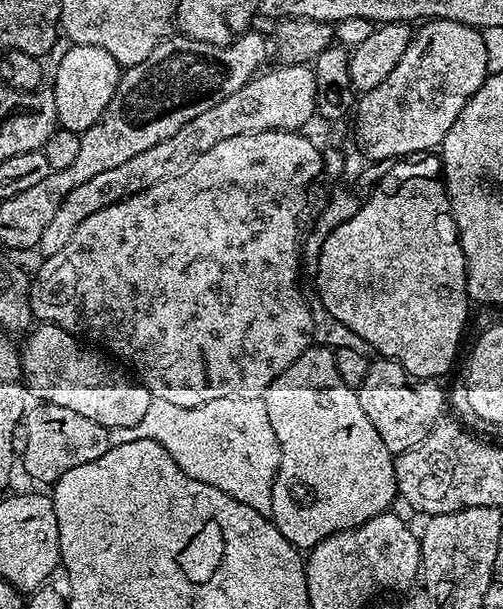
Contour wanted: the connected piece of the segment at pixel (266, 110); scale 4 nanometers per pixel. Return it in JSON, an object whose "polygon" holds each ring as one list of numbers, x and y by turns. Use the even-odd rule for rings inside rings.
{"polygon":[[293,63,291,65,276,65,273,68,273,71,264,69,253,75,250,82,242,85,242,89,238,89,238,93,230,93,230,97,226,97,226,101,222,101,214,109,206,109,206,113,202,113,200,119,182,125,182,129,178,129,178,133,174,137,154,145,154,149,146,149,146,153,138,153,138,157,130,157,130,161,118,165,115,169,106,169,103,173,90,177,90,181,86,181,82,185,78,185,78,189,66,193,66,201,62,201,62,205,58,205,58,213,54,213,54,217,46,225,46,230,42,232,38,248,39,254,42,253,41,256,47,257,58,253,58,249,65,247,66,241,70,241,71,235,74,234,74,229,78,229,78,225,82,225,82,221,86,221,86,217,90,217,90,213,98,213,98,209,102,209,106,205,114,205,119,199,137,195,150,185,158,185,158,181,180,174,191,164,193,159,206,153,206,149,214,149,214,145,218,145,218,141,226,141,226,137,257,135,260,131,295,131,307,128,308,122,316,115,316,86,311,66]]}

